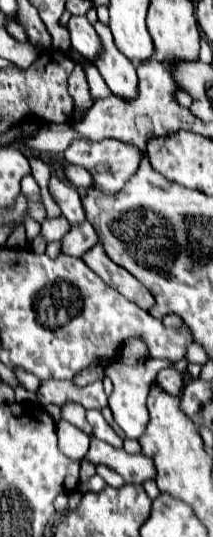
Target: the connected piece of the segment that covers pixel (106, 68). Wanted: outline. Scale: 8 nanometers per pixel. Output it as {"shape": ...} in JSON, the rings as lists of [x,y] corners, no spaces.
{"shape":[[[95,21],[93,27],[99,33],[99,39],[103,41],[103,57],[95,61],[95,67],[99,69],[105,83],[115,95],[133,99],[137,93],[137,73],[135,73],[133,61],[127,61],[127,57],[123,57],[123,53],[115,49],[109,25]]]}

